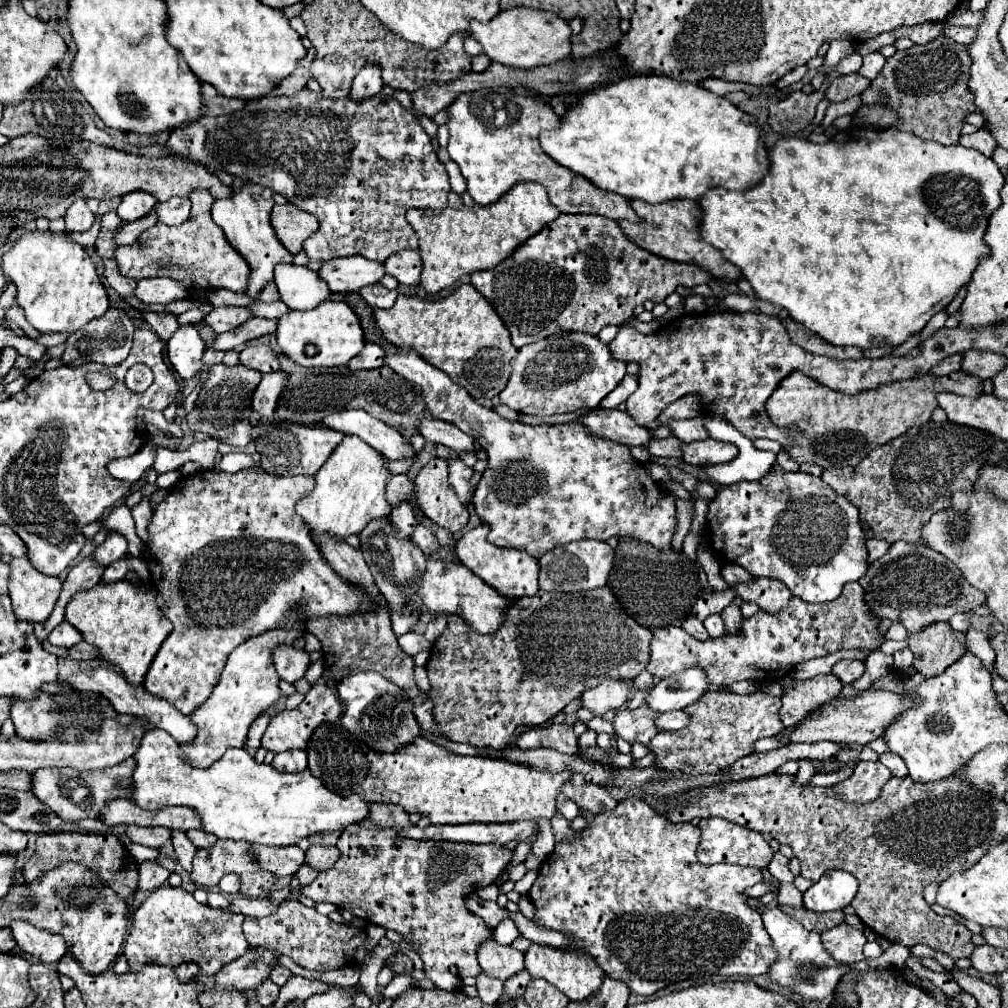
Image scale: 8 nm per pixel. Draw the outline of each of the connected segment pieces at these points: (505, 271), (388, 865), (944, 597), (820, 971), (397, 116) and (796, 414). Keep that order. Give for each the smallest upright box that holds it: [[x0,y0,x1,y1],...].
[[471,214,713,348],[297,824,513,990],[859,542,985,632],[763,908,845,1000],[167,88,451,262],[767,372,981,468]]

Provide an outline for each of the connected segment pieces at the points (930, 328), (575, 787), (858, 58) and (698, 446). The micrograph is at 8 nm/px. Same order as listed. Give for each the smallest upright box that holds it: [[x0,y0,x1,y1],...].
[[921,308,947,340],[561,772,617,814],[837,52,863,74],[681,438,737,466]]

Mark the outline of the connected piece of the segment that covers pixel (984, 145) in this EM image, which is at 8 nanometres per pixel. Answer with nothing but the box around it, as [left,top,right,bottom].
[959,128,997,156]

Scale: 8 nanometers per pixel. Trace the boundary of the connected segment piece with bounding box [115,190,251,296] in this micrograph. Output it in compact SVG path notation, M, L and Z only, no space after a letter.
M193 190L189 200L193 202L193 208L187 222L179 226L165 226L163 222L159 222L151 230L145 230L135 244L119 246L115 250L119 272L129 278L177 278L191 290L189 296L193 296L193 290L215 288L229 288L235 294L245 294L251 270L245 258L241 258L241 254L237 254L237 250L227 242L223 230L211 220L209 210L213 196L209 194L209 190Z

